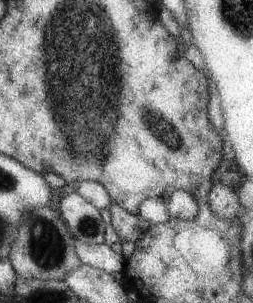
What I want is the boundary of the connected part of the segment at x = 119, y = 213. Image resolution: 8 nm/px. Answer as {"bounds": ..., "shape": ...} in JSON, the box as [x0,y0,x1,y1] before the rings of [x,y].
{"bounds":[109,202,149,242],"shape":[[[114,202],[109,207],[111,213],[111,224],[122,241],[134,242],[148,237],[149,221],[142,219],[139,215],[134,215],[126,211]]]}

